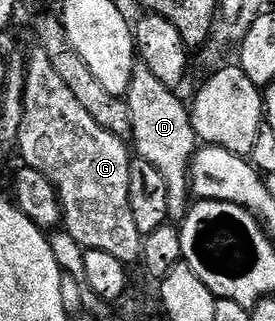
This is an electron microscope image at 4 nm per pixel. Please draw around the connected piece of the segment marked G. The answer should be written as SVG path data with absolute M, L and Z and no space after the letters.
M34 48L29 51L29 62L27 64L27 84L24 88L23 96L24 116L20 125L19 140L17 146L17 153L22 154L22 162L30 166L36 172L40 172L46 177L50 183L56 188L58 199L62 205L62 212L64 215L64 230L72 236L72 240L76 240L76 244L80 244L82 249L99 250L100 252L108 252L112 256L116 256L116 260L127 264L133 264L134 261L141 259L144 254L144 235L136 228L136 220L132 216L132 208L130 207L130 164L132 161L132 150L129 145L121 137L114 135L112 132L105 130L100 124L92 118L91 113L87 111L76 100L75 94L70 88L60 80L59 73L55 68L52 68L52 63L44 50L41 48Z

